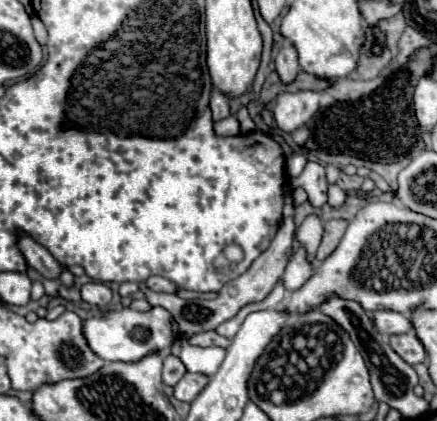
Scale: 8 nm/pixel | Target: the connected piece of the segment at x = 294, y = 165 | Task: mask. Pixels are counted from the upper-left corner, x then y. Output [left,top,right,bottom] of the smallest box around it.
[286,153,308,177]

